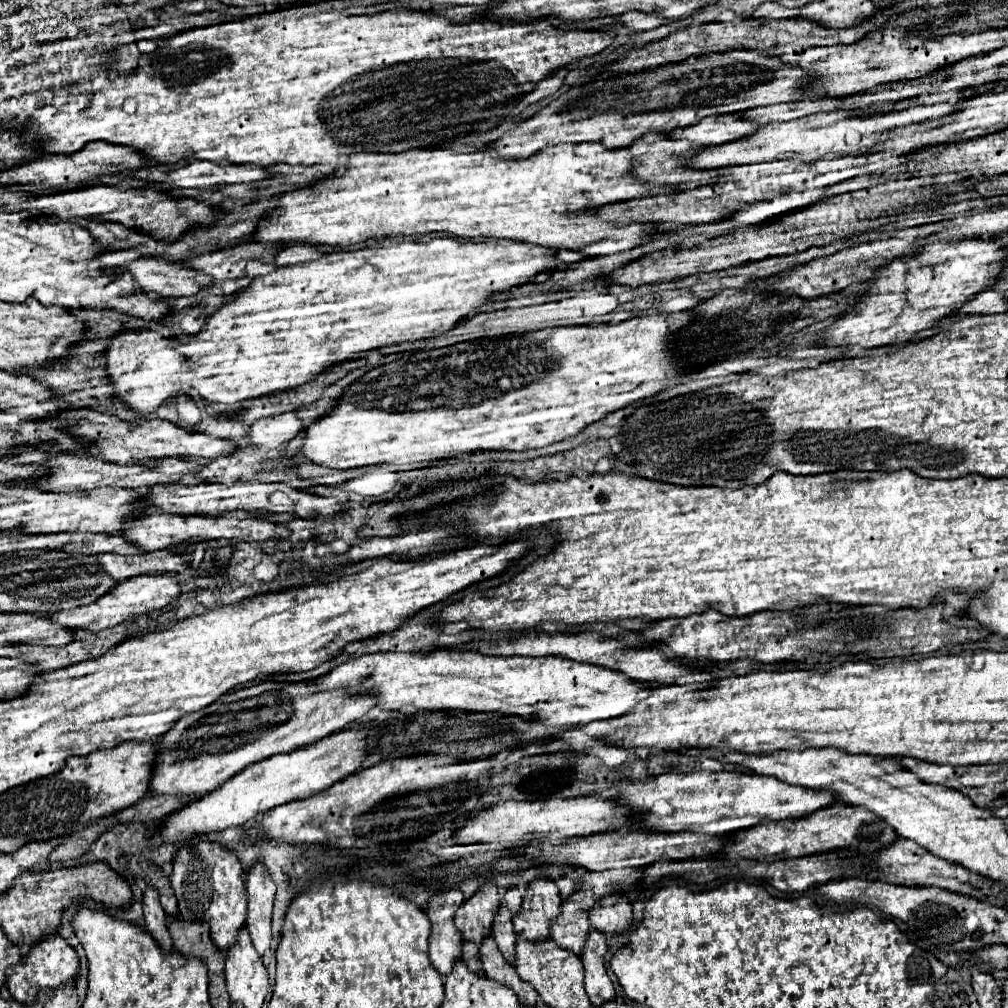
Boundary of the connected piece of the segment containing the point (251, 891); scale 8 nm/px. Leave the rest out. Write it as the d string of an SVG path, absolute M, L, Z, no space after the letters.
M256 865L246 875L246 891L248 891L246 931L258 951L260 957L266 955L272 941L272 905L276 885L272 883L264 865Z

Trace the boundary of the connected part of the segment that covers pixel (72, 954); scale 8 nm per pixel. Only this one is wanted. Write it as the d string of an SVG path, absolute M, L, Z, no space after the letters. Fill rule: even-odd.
M50 935L50 937L42 939L40 943L36 943L32 947L32 951L28 953L28 957L24 957L22 963L8 969L6 987L16 1001L20 1001L24 1005L32 1005L35 1003L40 989L46 989L46 987L56 989L60 985L74 983L78 979L78 967L80 967L80 959L78 959L76 951L60 935Z

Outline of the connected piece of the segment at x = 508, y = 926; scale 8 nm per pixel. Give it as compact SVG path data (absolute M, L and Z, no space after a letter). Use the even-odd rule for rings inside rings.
M502 905L498 915L494 917L494 925L492 925L492 937L496 939L498 947L500 947L500 953L504 955L504 959L514 965L514 959L516 959L516 935L514 935L514 929L512 929L512 917L510 917L510 911Z

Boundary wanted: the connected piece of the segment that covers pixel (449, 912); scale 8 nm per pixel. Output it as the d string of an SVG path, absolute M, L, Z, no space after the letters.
M450 889L434 895L428 903L426 915L432 923L430 935L430 963L442 975L448 977L462 955L462 935L454 927L454 915L464 897L460 889Z

